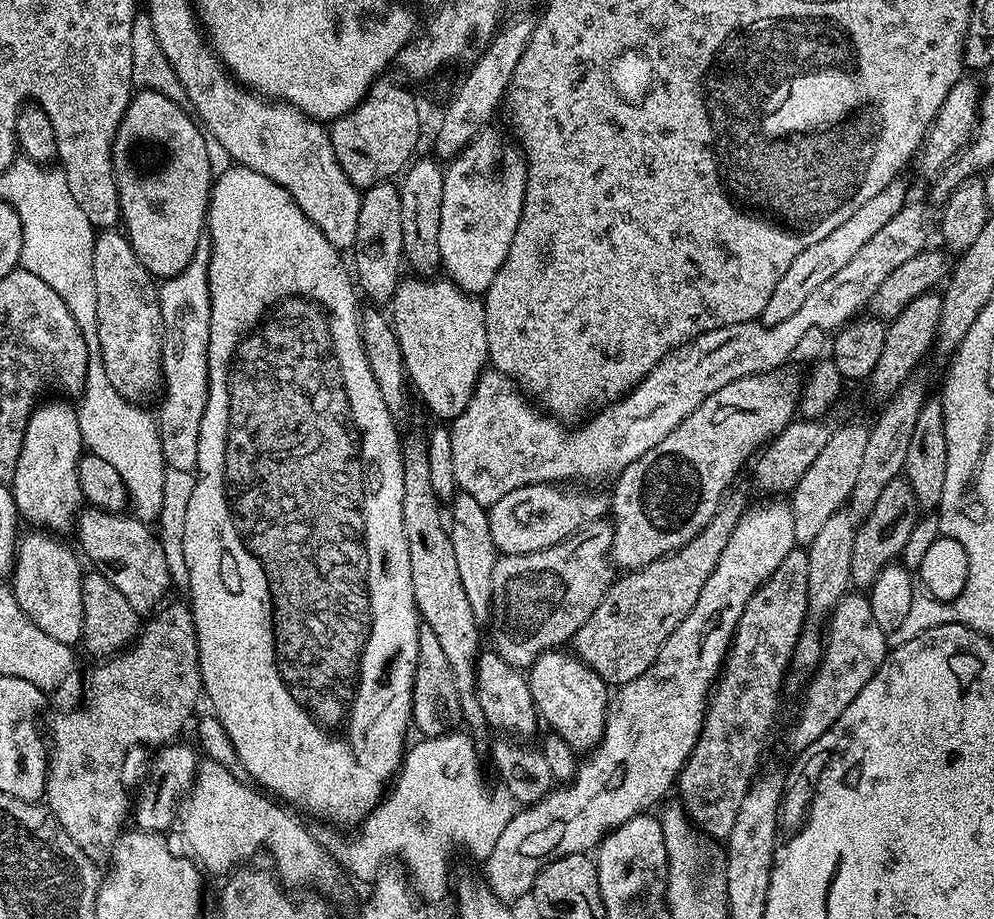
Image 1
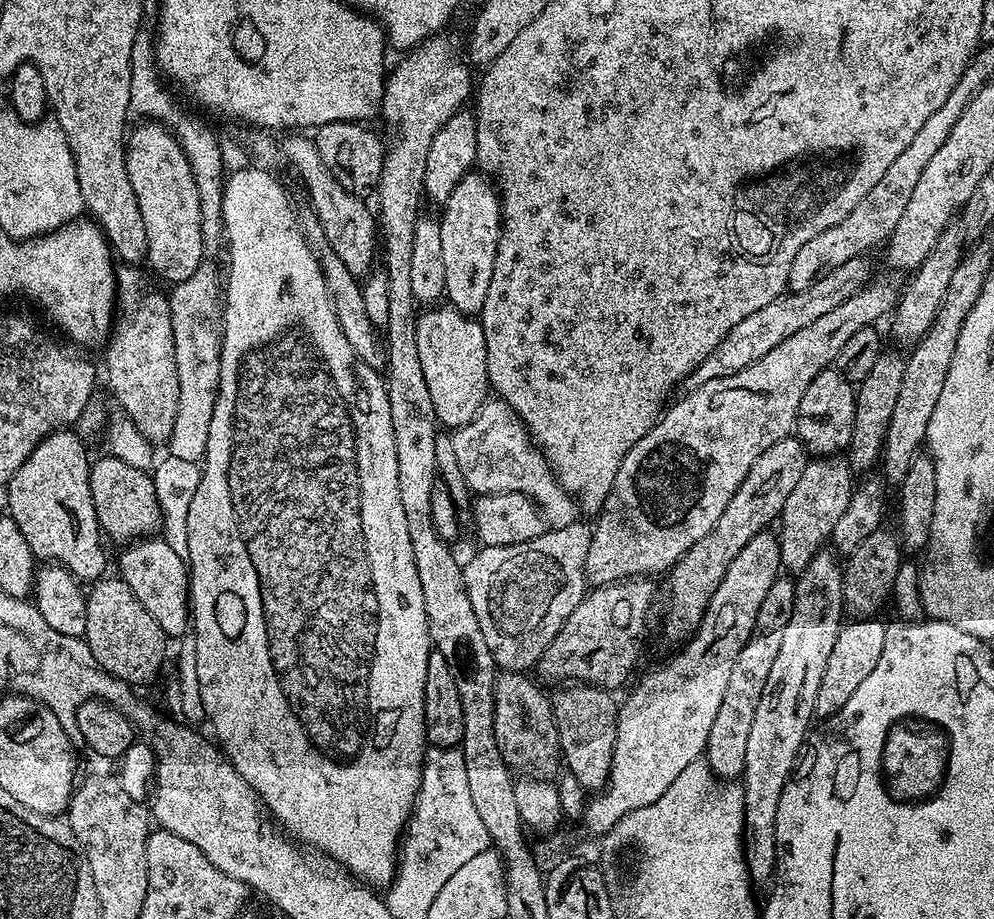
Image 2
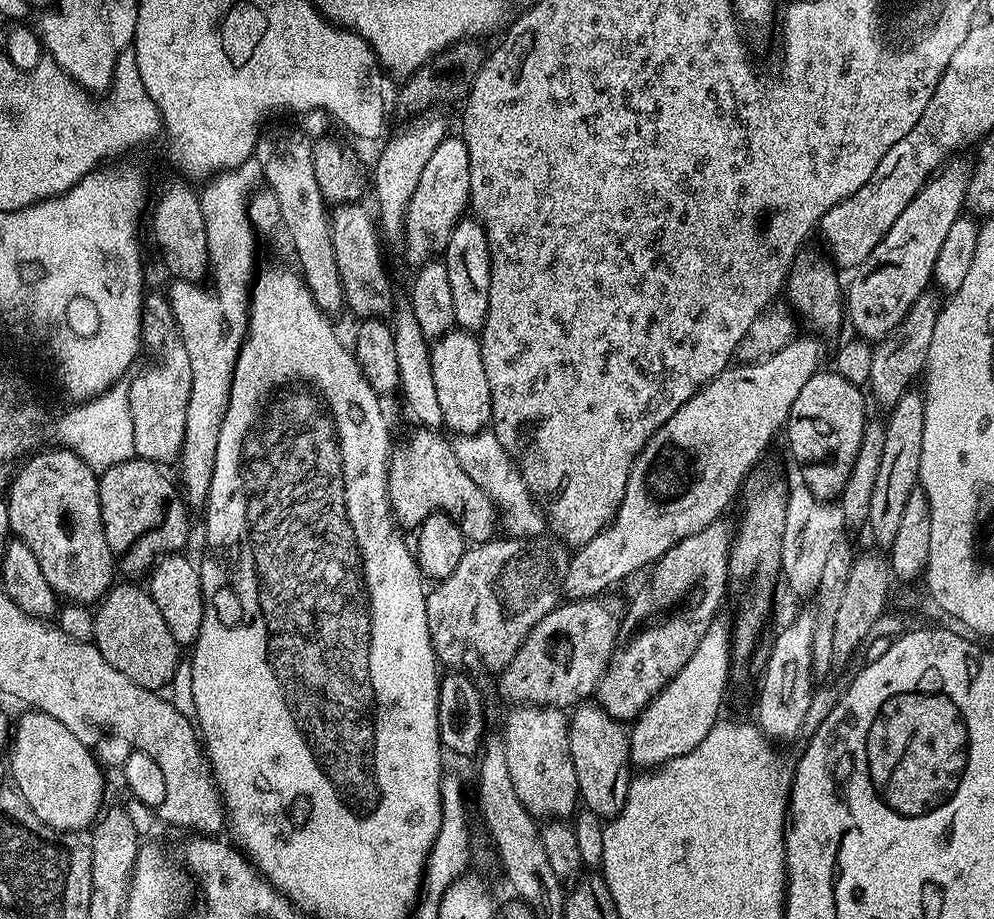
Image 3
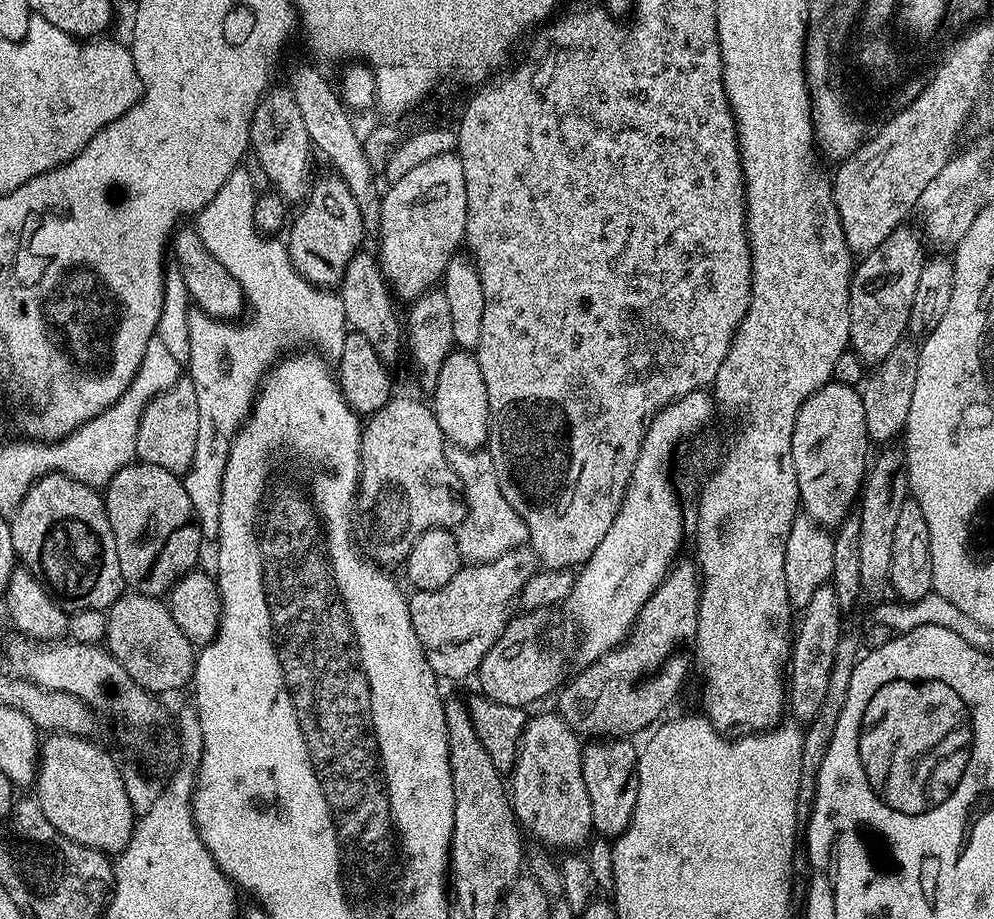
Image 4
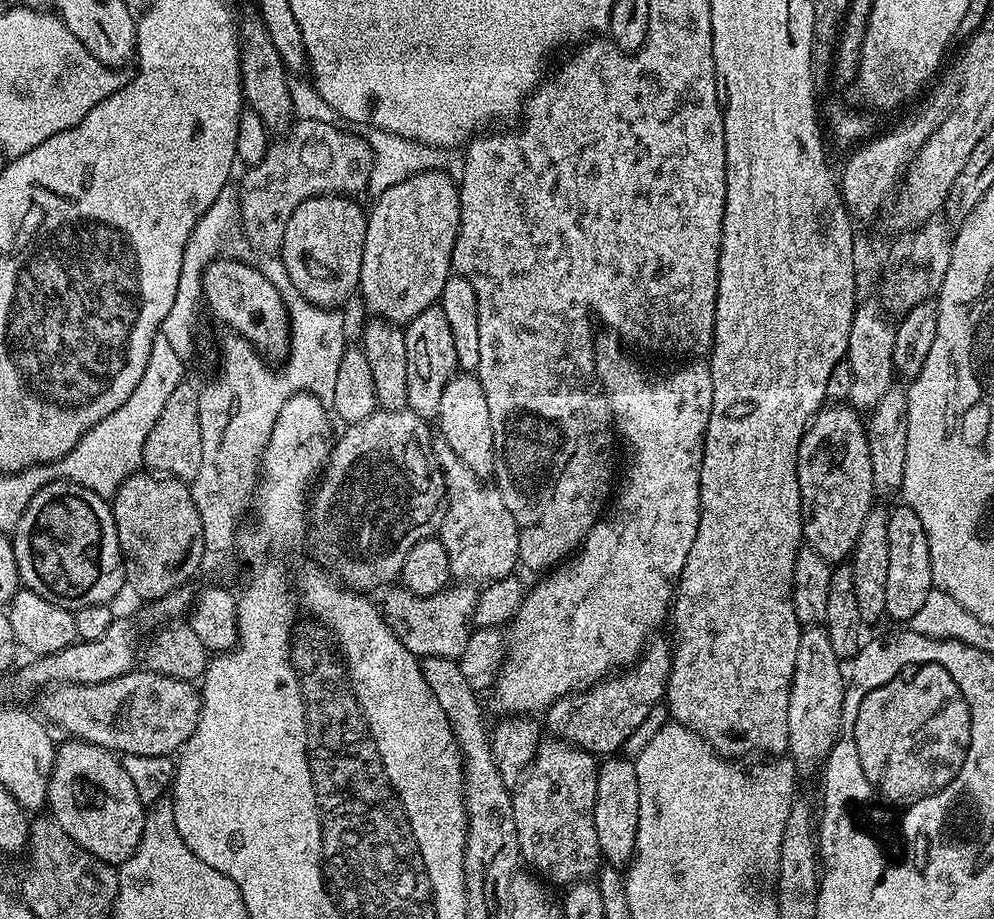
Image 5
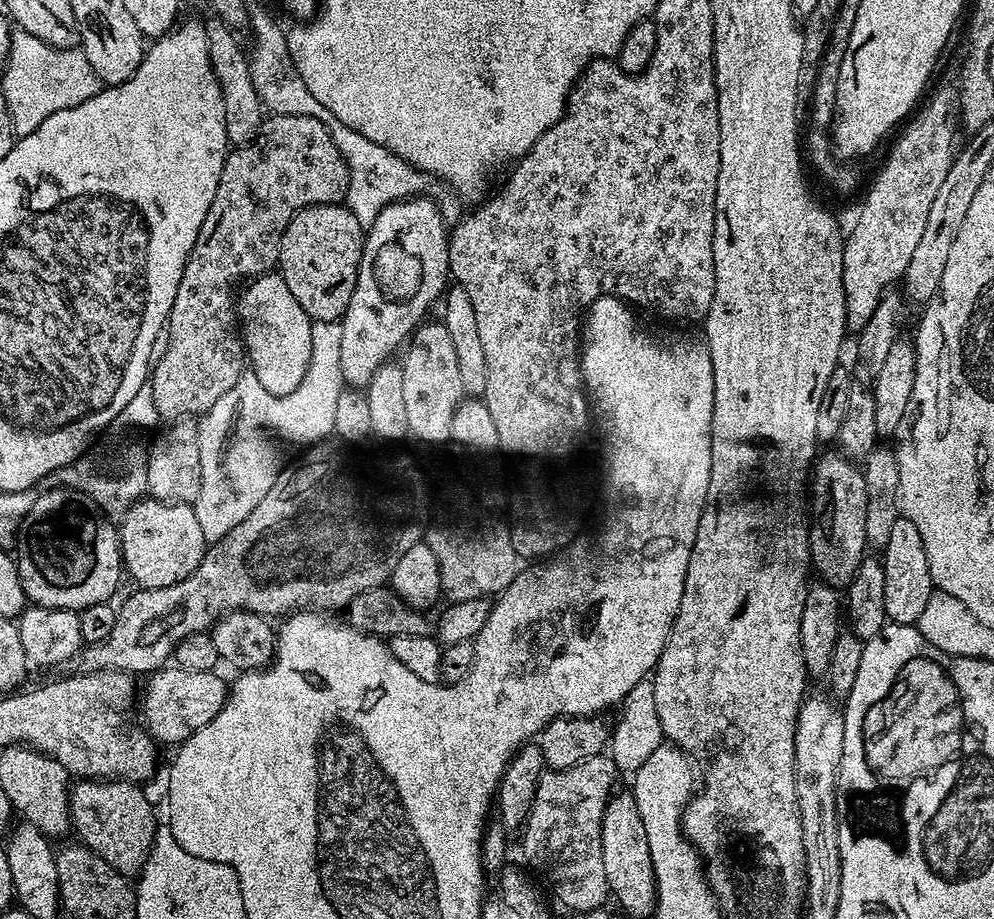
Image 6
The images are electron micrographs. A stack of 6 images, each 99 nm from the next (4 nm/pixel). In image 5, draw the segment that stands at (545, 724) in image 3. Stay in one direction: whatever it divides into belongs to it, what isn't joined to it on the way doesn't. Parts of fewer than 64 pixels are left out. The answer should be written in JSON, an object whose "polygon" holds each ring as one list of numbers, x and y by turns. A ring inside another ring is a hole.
{"polygon":[[545,738,540,741,524,779,512,792,520,859,553,885,567,886,595,877,601,867,598,830,594,830,597,767,597,757,591,752,574,748,565,740]]}

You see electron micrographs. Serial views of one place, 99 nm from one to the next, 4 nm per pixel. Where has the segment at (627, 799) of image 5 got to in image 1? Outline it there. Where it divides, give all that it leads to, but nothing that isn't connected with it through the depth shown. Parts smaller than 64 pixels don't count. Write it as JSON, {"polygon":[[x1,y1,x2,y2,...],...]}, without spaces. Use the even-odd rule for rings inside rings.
{"polygon":[[553,650,544,652,533,663,532,667,527,669,528,685,530,694,536,703,536,711,539,719,549,724,551,731,555,735,562,737,565,742,571,746,577,754,587,754,593,748,597,748,606,726,608,717,608,702,610,699,609,685,605,684,603,678,590,666,586,666,580,661,579,656,568,650]]}

